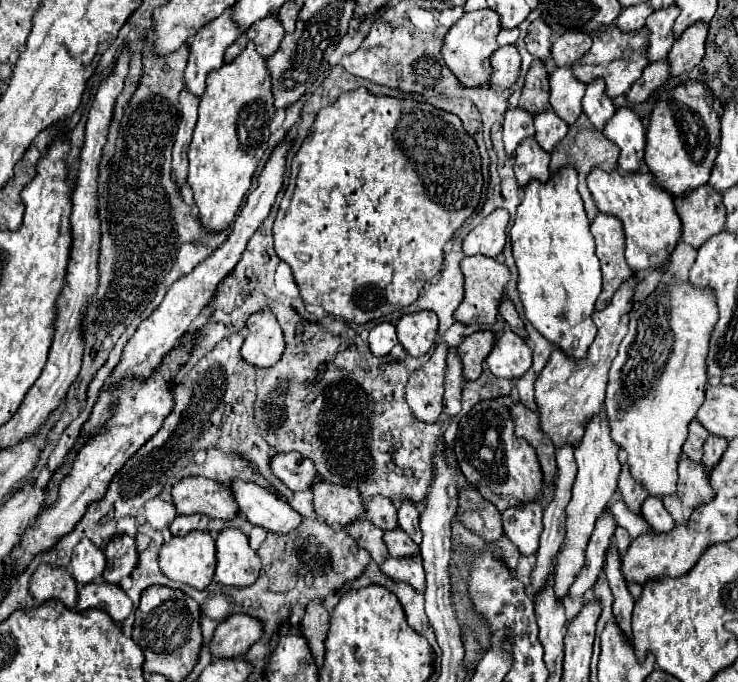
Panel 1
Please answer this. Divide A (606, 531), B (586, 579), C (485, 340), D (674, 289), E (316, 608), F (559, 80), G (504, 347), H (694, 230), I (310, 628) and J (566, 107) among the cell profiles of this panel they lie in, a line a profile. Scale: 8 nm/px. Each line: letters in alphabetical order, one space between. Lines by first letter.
A B
C
D
E I
F J
G
H

